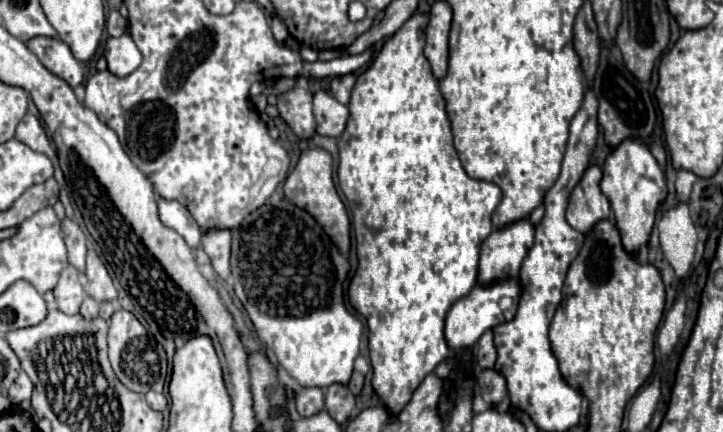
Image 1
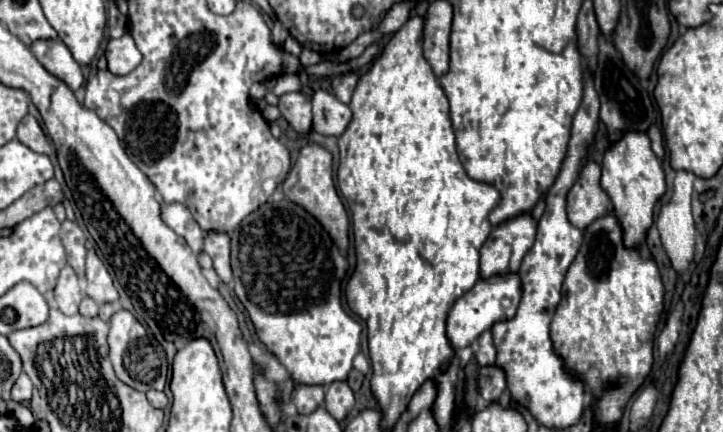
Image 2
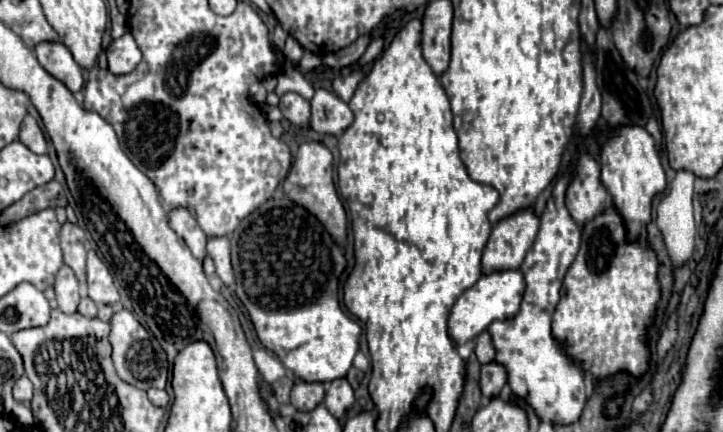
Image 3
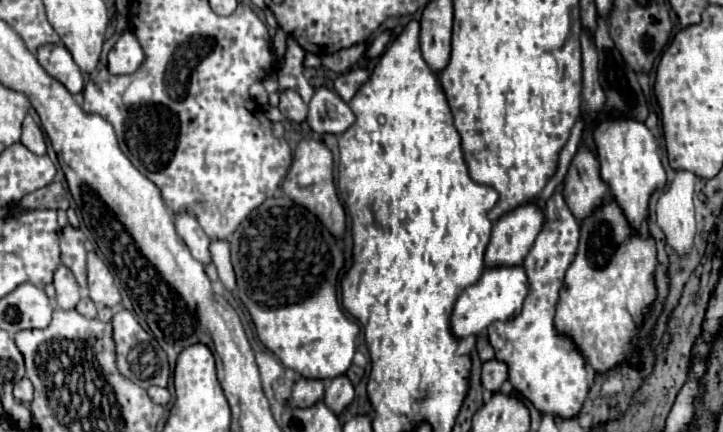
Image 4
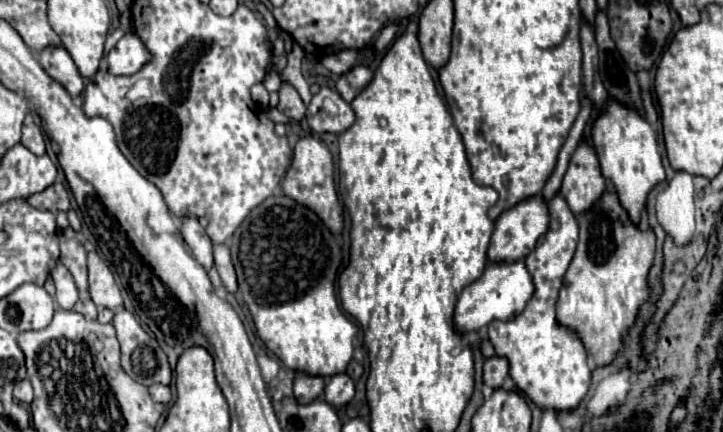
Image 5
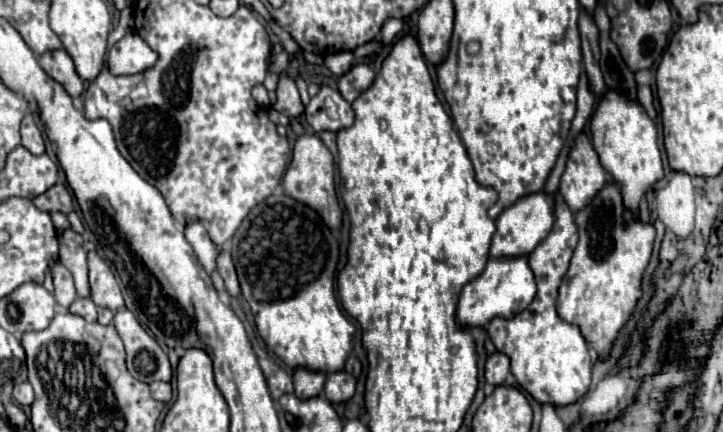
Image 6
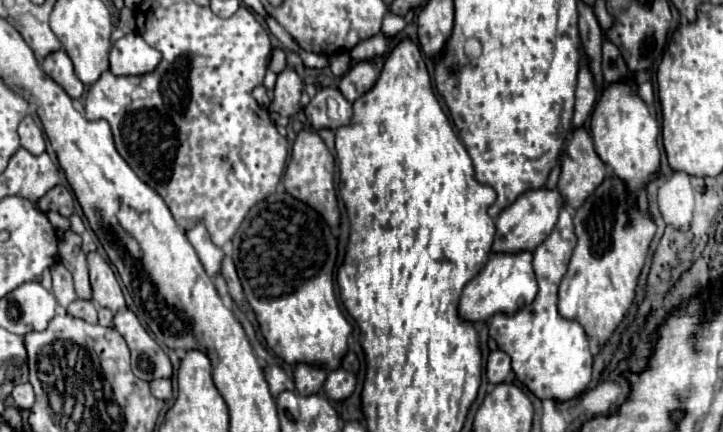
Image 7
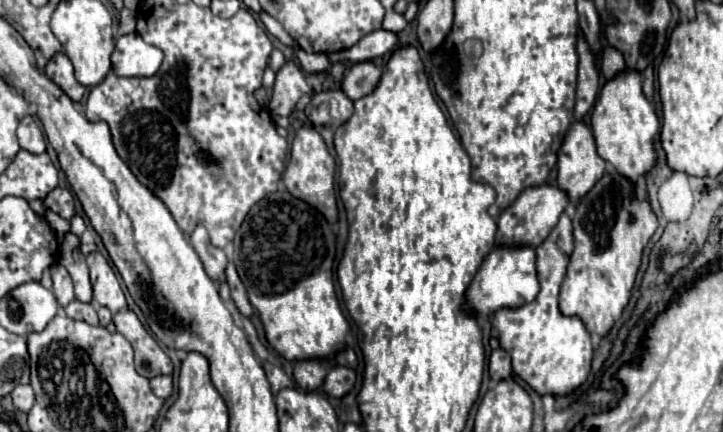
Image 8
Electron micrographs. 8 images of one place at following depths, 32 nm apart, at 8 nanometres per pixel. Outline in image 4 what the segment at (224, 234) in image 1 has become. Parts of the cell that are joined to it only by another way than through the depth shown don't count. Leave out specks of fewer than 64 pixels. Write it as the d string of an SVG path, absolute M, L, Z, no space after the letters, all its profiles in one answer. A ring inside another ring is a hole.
M212 240L210 242L210 256L212 256L212 262L218 270L218 276L222 280L222 284L232 290L236 286L236 278L234 278L234 270L232 270L232 264L230 264L230 246L228 246L228 240Z

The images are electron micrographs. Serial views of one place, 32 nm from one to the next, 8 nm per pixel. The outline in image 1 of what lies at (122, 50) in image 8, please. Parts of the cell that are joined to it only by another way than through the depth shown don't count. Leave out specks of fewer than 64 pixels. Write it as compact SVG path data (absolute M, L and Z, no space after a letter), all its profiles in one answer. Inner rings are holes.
M122 34L118 38L108 36L104 46L104 58L108 62L108 72L112 72L114 76L132 74L142 62L142 54L130 34Z

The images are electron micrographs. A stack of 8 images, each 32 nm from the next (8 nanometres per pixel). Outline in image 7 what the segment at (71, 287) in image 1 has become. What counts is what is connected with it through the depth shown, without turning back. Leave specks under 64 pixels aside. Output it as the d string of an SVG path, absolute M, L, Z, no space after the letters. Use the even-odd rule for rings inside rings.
M58 262L52 266L52 280L54 280L54 296L56 296L58 304L66 308L70 302L76 300L72 274Z

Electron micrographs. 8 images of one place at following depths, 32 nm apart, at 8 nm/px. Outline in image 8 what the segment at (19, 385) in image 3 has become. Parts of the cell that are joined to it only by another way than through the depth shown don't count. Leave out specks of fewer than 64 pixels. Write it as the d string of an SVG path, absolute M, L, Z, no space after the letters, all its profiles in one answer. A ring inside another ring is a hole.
M26 384L26 386L16 386L10 396L12 396L14 408L16 408L18 412L28 412L28 410L32 408L32 404L34 404L34 390L32 390L30 384Z

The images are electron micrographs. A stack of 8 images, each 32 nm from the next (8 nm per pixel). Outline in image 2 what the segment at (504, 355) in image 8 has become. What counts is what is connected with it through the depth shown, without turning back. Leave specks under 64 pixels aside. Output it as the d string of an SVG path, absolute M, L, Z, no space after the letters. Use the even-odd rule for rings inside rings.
M484 366L478 372L478 392L486 402L498 402L506 390L506 376L496 366Z

